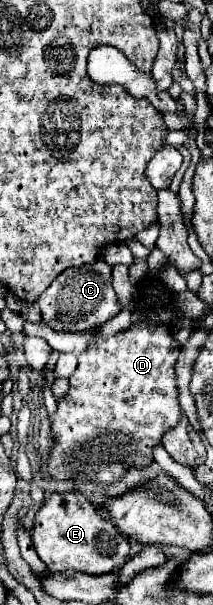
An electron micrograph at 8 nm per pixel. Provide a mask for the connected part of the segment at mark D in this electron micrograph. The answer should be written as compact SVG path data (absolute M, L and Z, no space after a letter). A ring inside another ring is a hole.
M135 323L111 339L91 343L79 355L77 371L69 379L69 395L59 401L57 413L49 415L57 441L49 459L49 475L77 483L113 483L125 469L149 465L151 447L161 441L165 429L179 421L173 369L177 355L169 325Z

